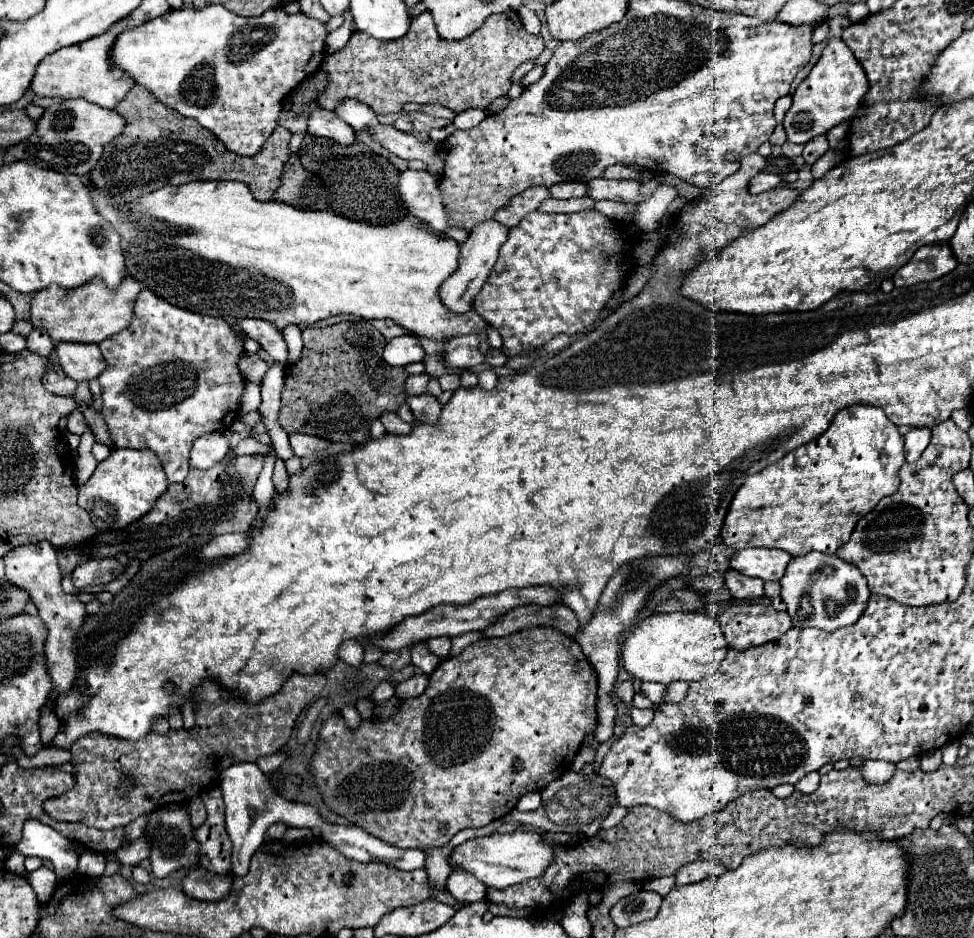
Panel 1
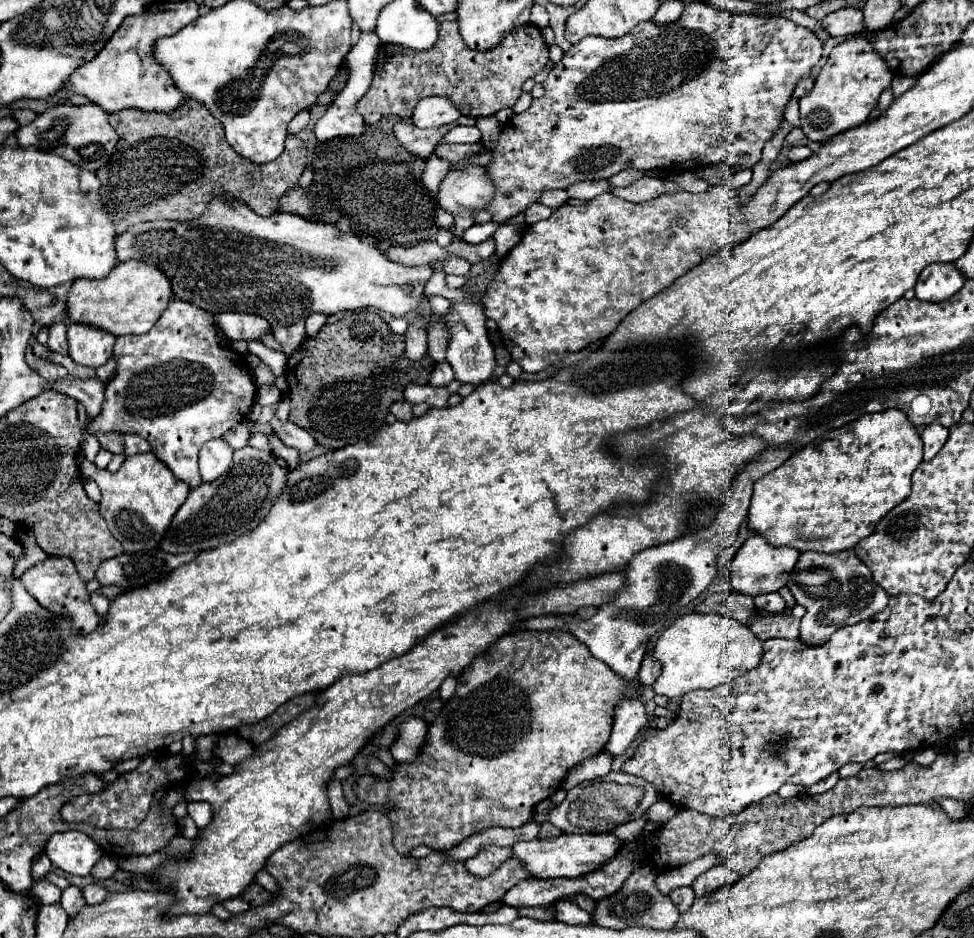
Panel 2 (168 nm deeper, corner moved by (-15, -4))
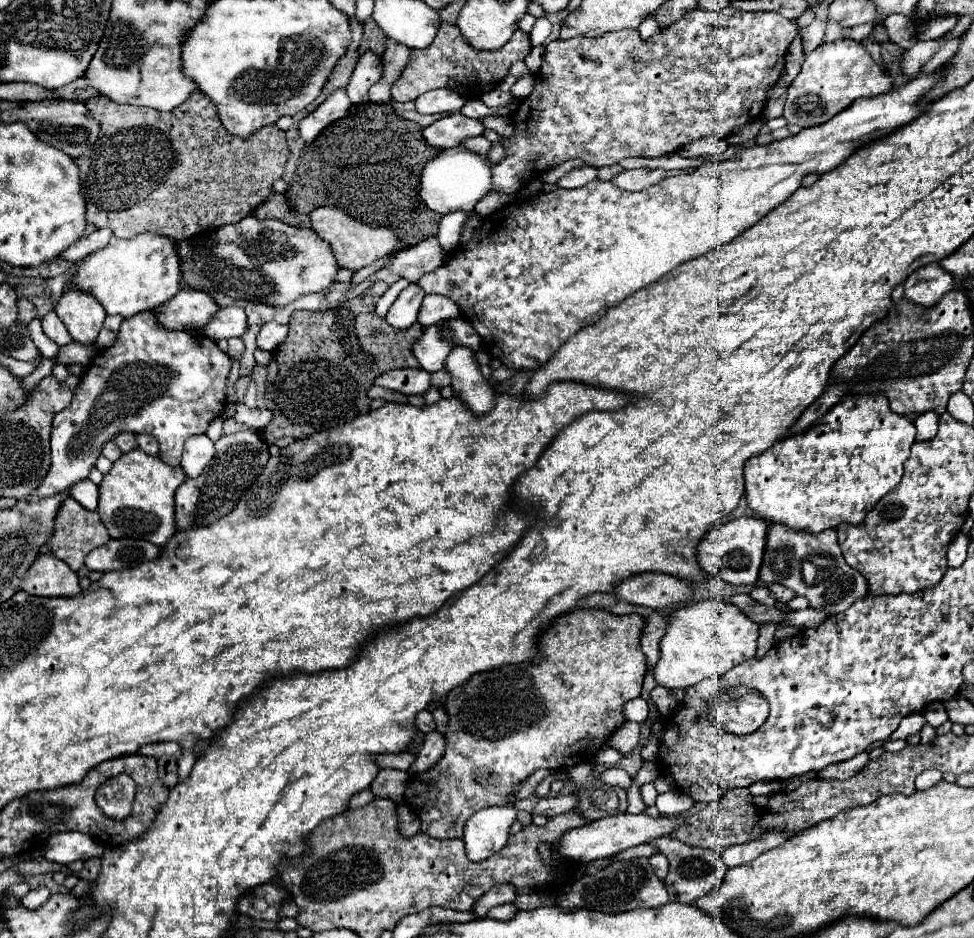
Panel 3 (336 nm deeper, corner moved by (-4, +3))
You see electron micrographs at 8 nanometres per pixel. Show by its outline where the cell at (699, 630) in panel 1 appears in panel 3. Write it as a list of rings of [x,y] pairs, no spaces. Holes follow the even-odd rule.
[[[706,599],[674,609],[668,615],[668,629],[660,639],[660,661],[654,679],[666,689],[686,689],[704,679],[722,677],[734,665],[756,655],[758,623],[750,621],[736,605]]]

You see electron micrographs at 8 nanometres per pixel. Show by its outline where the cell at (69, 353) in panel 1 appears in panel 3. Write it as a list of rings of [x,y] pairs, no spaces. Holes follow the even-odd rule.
[[[70,289],[62,295],[56,305],[56,313],[66,325],[72,341],[80,345],[92,345],[98,339],[106,317],[102,305],[94,297],[76,289]]]

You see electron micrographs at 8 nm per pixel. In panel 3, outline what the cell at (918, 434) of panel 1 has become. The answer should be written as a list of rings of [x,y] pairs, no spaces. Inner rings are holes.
[[[922,413],[914,419],[916,425],[916,441],[930,441],[938,431],[938,415],[936,413]]]

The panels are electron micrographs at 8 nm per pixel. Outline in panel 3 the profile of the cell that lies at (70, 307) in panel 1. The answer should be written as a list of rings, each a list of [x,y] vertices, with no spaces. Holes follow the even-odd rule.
[[[142,233],[132,239],[114,237],[106,249],[82,259],[74,273],[74,289],[88,293],[100,301],[108,315],[134,317],[140,311],[154,309],[180,291],[180,259],[176,245],[162,233]]]

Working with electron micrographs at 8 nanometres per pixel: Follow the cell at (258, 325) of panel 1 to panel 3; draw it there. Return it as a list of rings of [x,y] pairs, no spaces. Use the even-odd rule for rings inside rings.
[[[182,287],[176,297],[158,307],[160,325],[176,331],[204,331],[220,311],[220,305],[202,291]]]

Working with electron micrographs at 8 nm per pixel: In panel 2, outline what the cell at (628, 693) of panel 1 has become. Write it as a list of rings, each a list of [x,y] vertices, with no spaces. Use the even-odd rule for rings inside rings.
[[[649,650],[641,662],[641,668],[639,668],[639,682],[643,686],[651,686],[661,674],[661,662],[653,658],[653,652]]]

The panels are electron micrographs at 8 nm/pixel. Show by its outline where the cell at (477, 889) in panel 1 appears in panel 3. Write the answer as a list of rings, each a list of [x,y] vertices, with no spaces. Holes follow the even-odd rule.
[[[488,807],[474,813],[464,827],[466,857],[470,861],[484,861],[498,853],[508,841],[508,829],[514,821],[514,807]]]

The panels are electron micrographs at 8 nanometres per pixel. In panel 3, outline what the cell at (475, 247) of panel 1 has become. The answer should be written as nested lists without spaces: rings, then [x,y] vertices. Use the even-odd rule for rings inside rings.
[[[452,347],[444,367],[452,375],[454,395],[460,397],[474,413],[488,413],[494,405],[494,389],[482,377],[480,363],[468,347]]]

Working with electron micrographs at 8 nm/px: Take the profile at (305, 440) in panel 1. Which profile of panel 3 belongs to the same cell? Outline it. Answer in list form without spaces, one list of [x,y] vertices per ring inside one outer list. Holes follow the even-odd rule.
[[[240,403],[240,405],[236,407],[234,419],[258,431],[258,429],[264,429],[264,427],[272,421],[272,411],[270,411],[270,409],[262,409],[262,411],[250,409],[250,407],[246,407],[246,405]]]

